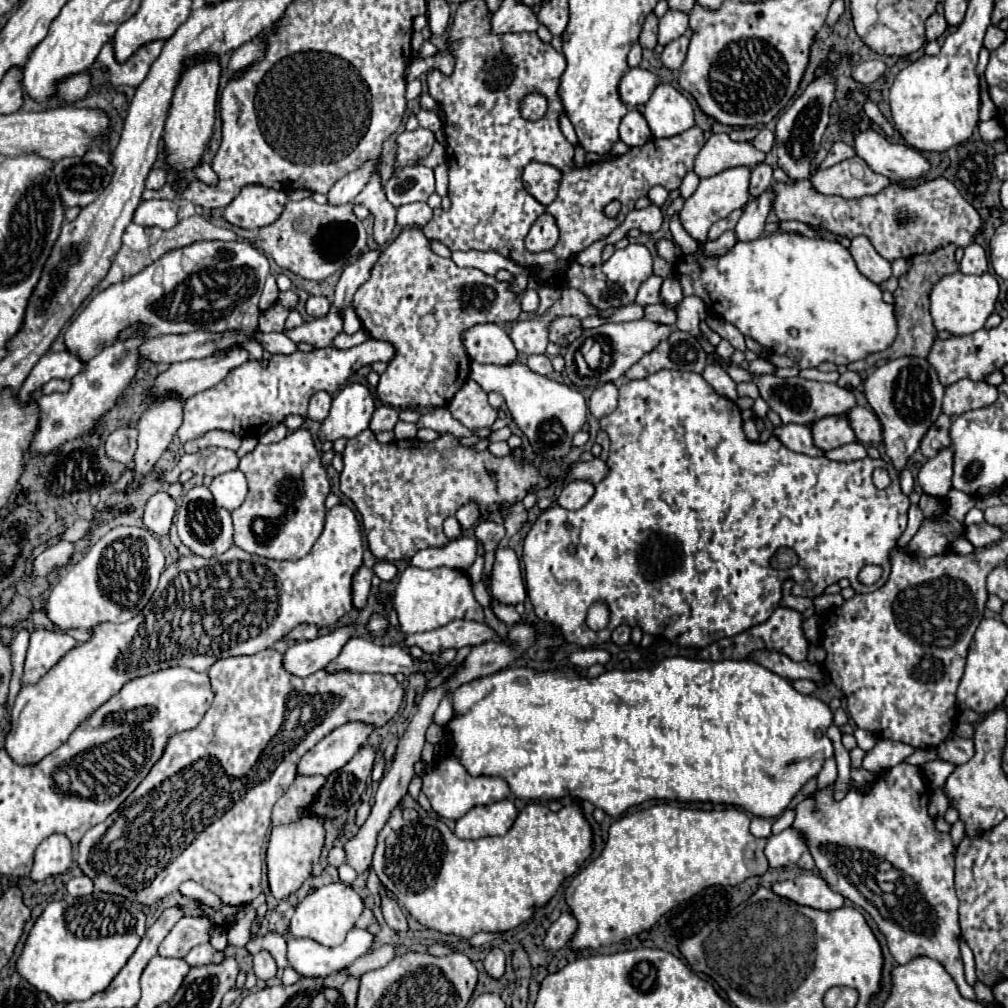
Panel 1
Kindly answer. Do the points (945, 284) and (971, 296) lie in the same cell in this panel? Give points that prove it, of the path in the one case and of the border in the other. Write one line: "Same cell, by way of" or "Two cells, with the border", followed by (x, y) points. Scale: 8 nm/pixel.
Same cell, by way of (959, 302)

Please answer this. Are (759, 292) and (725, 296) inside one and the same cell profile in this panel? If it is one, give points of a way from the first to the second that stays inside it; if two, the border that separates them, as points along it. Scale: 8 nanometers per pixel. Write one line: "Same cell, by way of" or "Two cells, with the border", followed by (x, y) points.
Same cell, by way of (744, 299)

